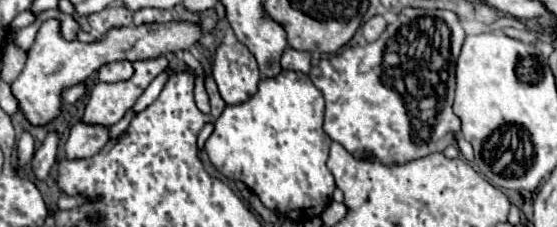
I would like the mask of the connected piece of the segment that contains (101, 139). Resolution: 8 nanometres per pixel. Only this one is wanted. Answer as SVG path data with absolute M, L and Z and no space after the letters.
M79 122L71 128L71 134L65 142L67 160L81 160L91 158L109 142L109 130L103 126L87 126Z

